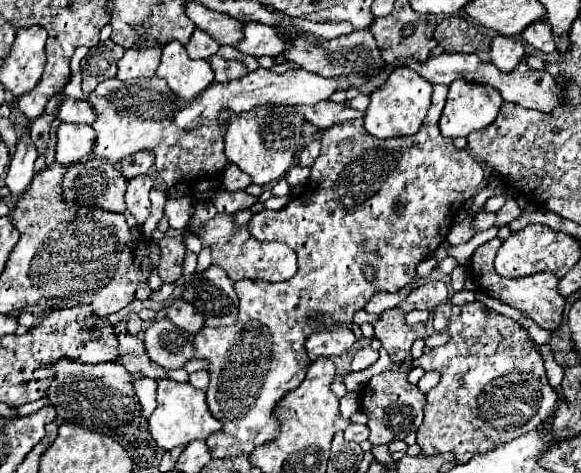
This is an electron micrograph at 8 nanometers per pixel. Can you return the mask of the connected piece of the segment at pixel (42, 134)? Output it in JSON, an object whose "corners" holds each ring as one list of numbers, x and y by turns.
{"corners":[[39,116,35,122,33,122,33,126,31,126,31,140,33,140,33,144,35,144,35,148,37,148,37,152,39,154,43,154,45,152,45,148,47,148,47,138,49,138,49,124,51,124,51,120,53,120,55,116]]}

